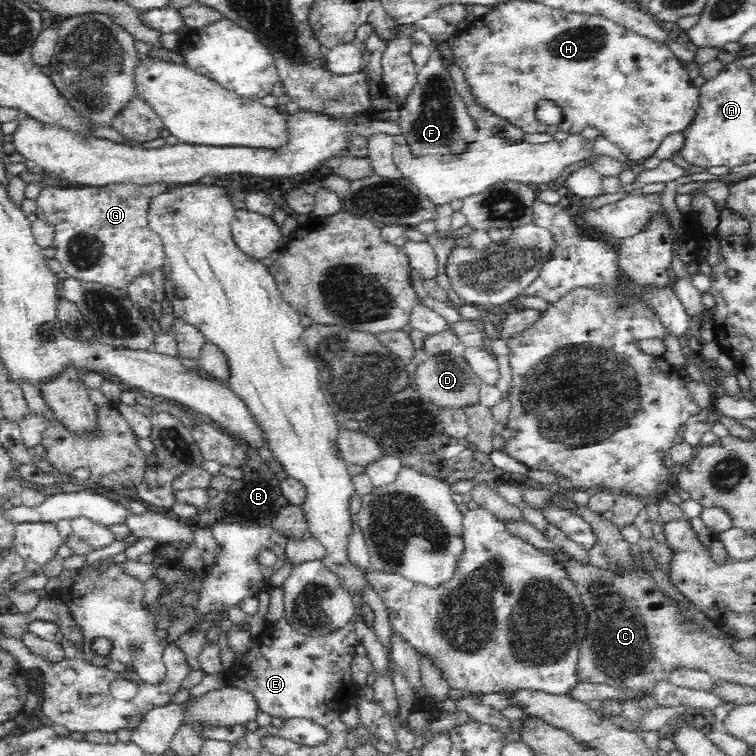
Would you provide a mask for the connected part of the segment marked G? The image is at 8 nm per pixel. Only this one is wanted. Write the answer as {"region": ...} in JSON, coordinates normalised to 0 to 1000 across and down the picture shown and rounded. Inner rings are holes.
{"region":[[[216,241],[102,249],[58,245],[46,262],[46,284],[71,300],[73,341],[93,368],[161,382],[180,365],[214,356],[218,349],[217,323],[197,300],[194,278],[198,262],[218,253],[222,245]]]}

